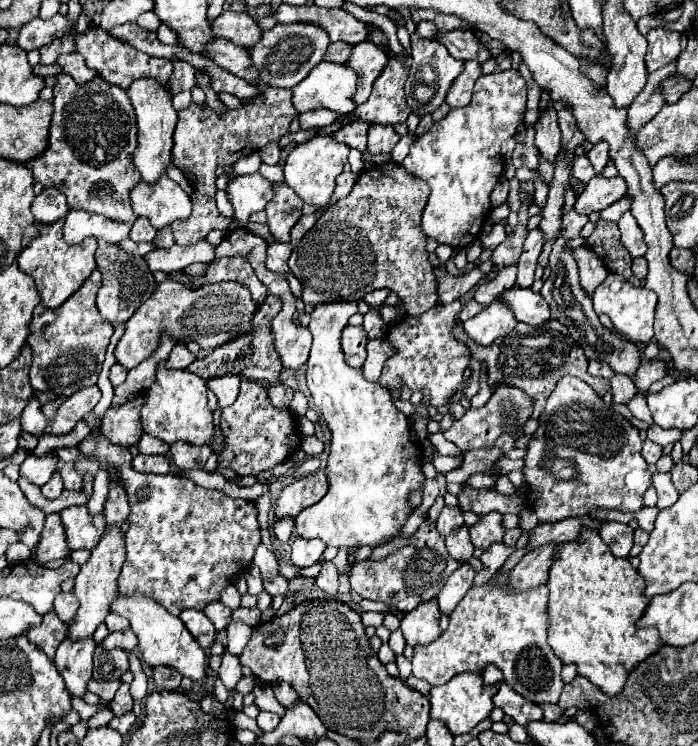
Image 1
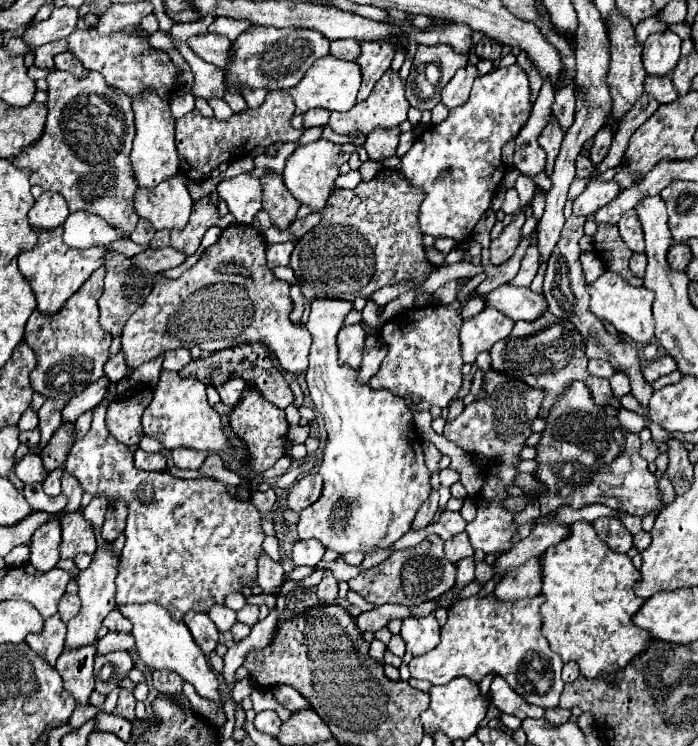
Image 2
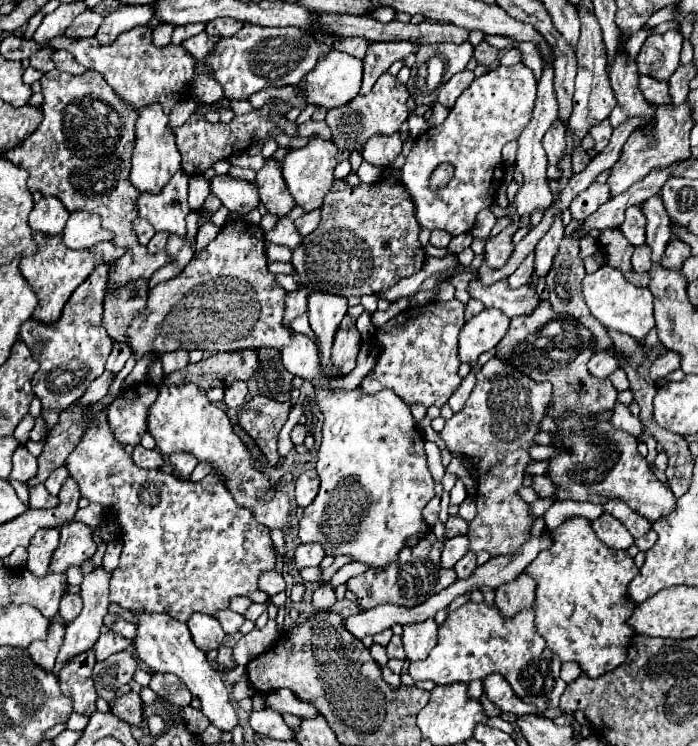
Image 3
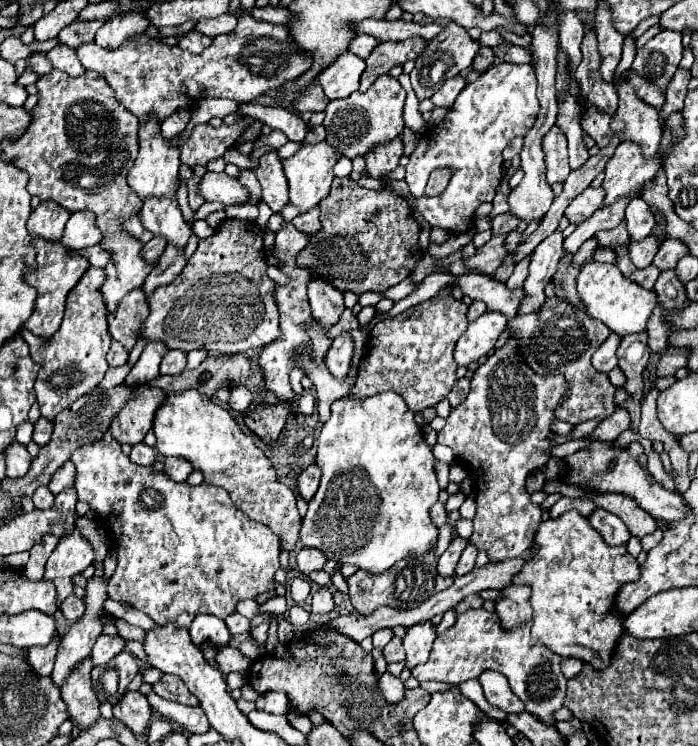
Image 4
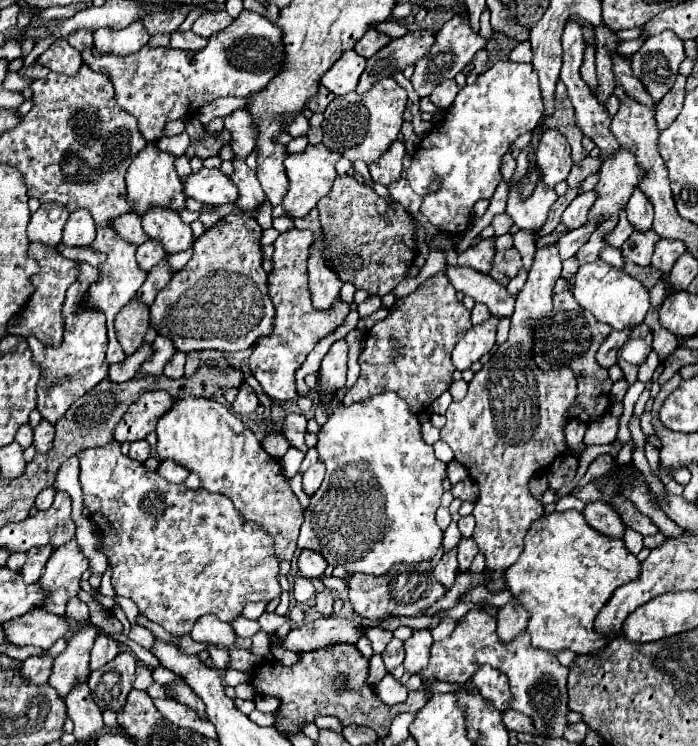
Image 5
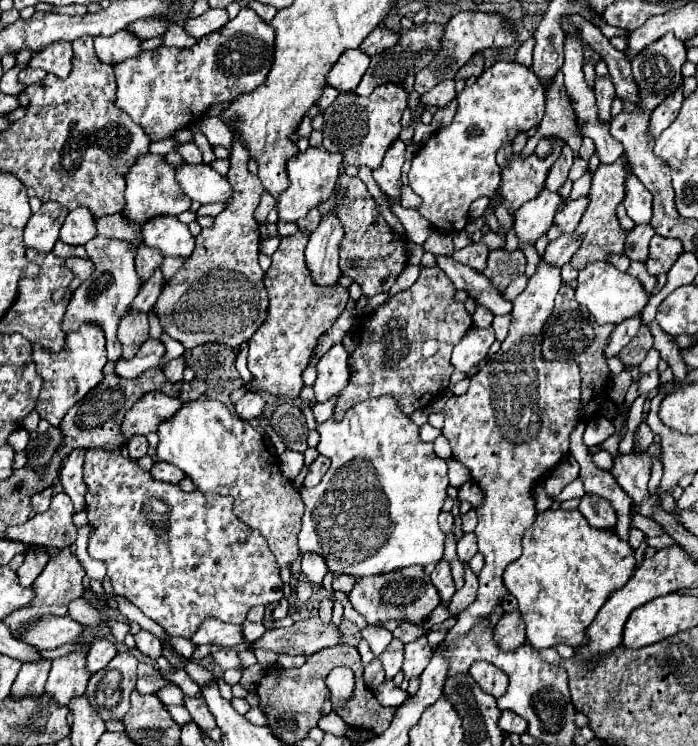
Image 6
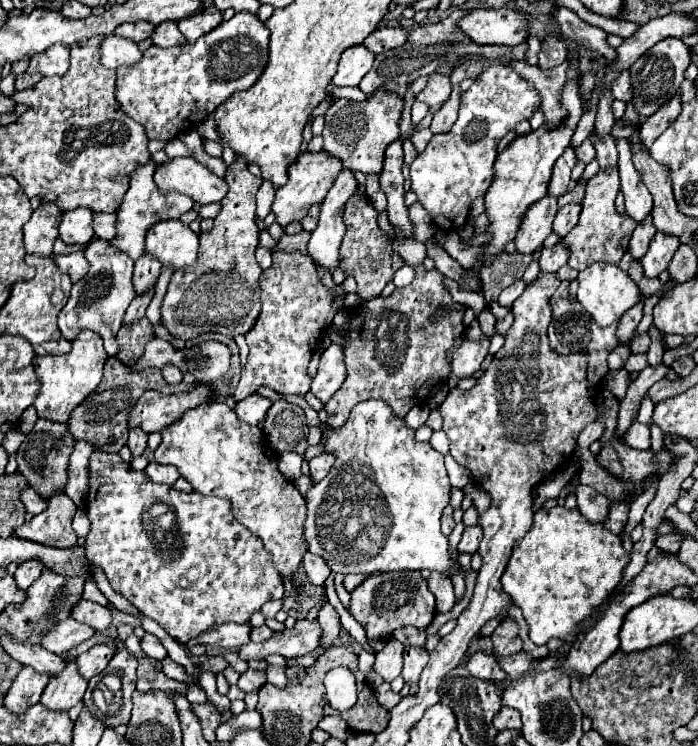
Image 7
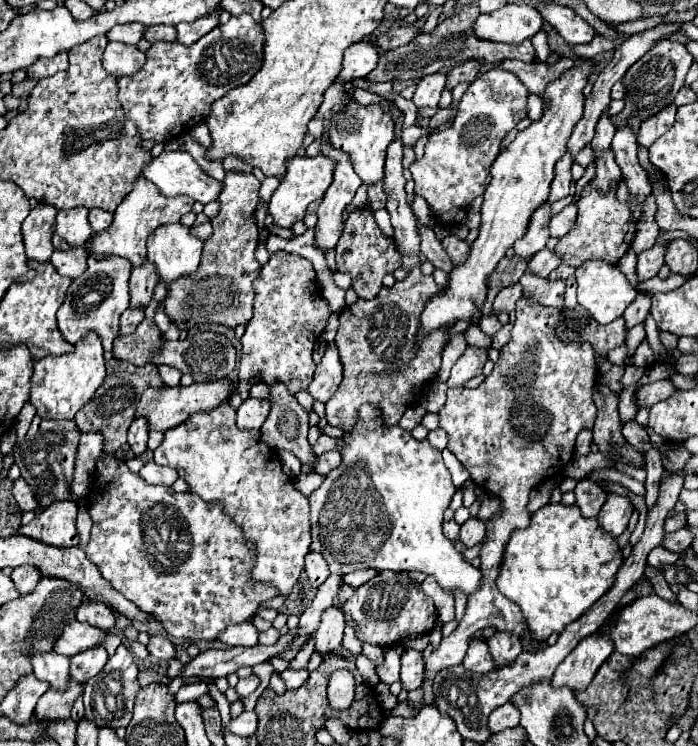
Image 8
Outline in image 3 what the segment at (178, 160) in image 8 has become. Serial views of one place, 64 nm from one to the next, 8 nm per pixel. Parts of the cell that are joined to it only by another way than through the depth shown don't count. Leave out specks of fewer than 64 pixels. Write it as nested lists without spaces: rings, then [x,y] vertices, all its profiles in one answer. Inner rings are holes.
[[[228,174],[210,178],[210,194],[220,198],[228,210],[236,210],[242,214],[250,212],[260,202],[258,188],[252,182],[238,180]]]

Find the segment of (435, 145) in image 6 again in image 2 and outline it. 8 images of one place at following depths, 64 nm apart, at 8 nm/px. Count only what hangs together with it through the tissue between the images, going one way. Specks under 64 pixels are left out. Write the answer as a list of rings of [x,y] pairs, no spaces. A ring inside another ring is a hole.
[[[512,64],[508,68],[496,68],[484,76],[474,80],[470,98],[466,104],[450,110],[448,118],[442,124],[426,128],[420,138],[416,138],[414,146],[404,154],[400,172],[404,178],[424,192],[424,200],[420,204],[420,228],[424,234],[430,236],[448,236],[456,242],[462,242],[472,236],[472,230],[480,216],[490,208],[492,196],[504,178],[504,164],[500,160],[500,150],[508,140],[514,140],[520,128],[526,124],[530,116],[530,82],[528,74],[518,66]]]

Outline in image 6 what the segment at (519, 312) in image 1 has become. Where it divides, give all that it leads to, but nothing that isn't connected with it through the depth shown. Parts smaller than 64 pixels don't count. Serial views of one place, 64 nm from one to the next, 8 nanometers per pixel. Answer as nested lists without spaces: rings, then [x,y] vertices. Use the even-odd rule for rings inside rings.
[[[436,256],[436,264],[440,270],[444,270],[444,274],[452,280],[452,284],[458,290],[466,290],[472,298],[476,298],[482,306],[486,306],[494,316],[510,314],[512,304],[502,300],[502,294],[480,272],[466,268],[464,264],[458,264],[456,260],[452,260],[452,256]]]

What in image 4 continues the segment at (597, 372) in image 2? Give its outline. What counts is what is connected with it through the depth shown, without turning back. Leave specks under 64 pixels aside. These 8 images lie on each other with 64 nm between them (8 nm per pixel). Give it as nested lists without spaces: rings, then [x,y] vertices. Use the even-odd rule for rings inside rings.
[[[612,332],[612,334],[606,338],[606,342],[594,352],[594,356],[592,356],[592,366],[594,366],[596,370],[600,370],[600,372],[610,372],[610,370],[618,364],[616,348],[618,348],[620,342],[622,342],[622,336],[618,336],[618,334]]]

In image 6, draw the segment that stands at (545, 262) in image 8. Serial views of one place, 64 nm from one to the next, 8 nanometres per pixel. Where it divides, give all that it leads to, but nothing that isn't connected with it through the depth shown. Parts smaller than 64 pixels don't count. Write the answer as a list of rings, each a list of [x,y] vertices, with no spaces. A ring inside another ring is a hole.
[[[562,234],[560,238],[552,240],[546,246],[546,252],[544,252],[542,258],[546,260],[546,264],[556,264],[558,268],[562,268],[564,264],[570,262],[570,258],[578,250],[578,246],[580,246],[578,238],[574,238],[572,234]]]

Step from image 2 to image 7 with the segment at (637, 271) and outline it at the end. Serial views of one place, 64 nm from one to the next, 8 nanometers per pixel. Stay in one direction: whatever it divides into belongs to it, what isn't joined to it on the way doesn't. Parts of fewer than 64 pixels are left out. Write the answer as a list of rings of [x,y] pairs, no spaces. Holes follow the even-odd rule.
[[[648,216],[644,222],[640,222],[636,226],[636,230],[632,234],[632,240],[630,240],[630,246],[628,246],[628,252],[632,254],[634,260],[640,260],[646,254],[654,234],[656,234],[656,228],[652,224],[652,216]]]

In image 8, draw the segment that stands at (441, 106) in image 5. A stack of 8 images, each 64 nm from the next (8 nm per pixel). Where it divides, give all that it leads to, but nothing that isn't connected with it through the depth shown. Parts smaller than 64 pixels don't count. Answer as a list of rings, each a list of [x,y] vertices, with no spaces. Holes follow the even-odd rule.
[[[440,72],[422,76],[416,84],[416,92],[412,98],[416,108],[436,108],[440,102],[440,94],[444,90],[444,82],[446,82],[446,76]]]

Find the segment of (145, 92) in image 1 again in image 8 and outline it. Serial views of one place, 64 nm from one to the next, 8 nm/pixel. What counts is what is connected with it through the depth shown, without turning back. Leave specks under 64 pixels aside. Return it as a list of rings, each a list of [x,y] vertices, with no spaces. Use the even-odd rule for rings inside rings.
[[[140,176],[134,184],[134,190],[116,208],[110,228],[106,228],[106,232],[92,234],[88,252],[92,256],[98,256],[98,260],[102,260],[102,256],[106,256],[106,254],[122,256],[132,262],[132,268],[138,268],[138,266],[146,264],[146,238],[156,228],[178,222],[186,212],[192,210],[192,204],[194,204],[194,200],[190,200],[190,196],[174,196],[174,198],[162,196],[152,182],[148,182],[144,176]]]

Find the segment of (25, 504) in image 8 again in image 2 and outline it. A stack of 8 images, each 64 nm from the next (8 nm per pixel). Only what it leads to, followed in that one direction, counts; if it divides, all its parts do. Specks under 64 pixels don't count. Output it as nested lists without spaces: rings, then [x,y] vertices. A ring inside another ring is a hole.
[[[26,484],[24,486],[24,498],[34,510],[44,510],[44,512],[60,512],[66,506],[64,496],[50,498],[42,492],[42,484]]]

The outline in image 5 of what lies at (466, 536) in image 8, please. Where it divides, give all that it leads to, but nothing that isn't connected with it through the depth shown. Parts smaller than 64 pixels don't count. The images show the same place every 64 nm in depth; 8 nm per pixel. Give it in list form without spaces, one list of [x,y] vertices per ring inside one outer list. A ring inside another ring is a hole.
[[[462,538],[458,542],[458,564],[462,572],[470,568],[470,562],[474,560],[476,554],[478,554],[478,546],[474,544],[474,538]]]

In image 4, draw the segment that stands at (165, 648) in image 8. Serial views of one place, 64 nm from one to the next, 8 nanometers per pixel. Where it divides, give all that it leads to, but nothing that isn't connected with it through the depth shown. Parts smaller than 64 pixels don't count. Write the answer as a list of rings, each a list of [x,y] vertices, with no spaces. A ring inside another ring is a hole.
[[[116,620],[116,628],[118,628],[120,636],[126,638],[126,640],[138,640],[138,642],[142,642],[146,638],[146,630],[142,630],[138,626],[130,626],[124,620]]]

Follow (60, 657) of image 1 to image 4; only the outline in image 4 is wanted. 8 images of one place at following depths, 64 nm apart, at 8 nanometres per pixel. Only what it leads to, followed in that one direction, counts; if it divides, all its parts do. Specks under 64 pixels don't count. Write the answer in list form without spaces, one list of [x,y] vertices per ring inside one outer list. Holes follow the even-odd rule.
[[[84,660],[64,682],[62,690],[62,698],[68,706],[70,718],[78,724],[80,730],[86,730],[90,726],[94,726],[100,718],[100,704],[98,698],[90,686],[90,670],[92,670],[92,662]]]

